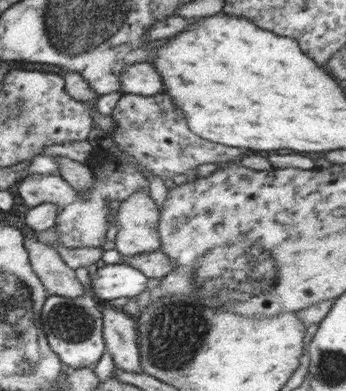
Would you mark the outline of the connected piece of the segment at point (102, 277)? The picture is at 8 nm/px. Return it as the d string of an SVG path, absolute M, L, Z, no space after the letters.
M105 264L93 276L85 276L88 288L94 288L102 303L114 298L132 298L147 289L148 278L128 264Z

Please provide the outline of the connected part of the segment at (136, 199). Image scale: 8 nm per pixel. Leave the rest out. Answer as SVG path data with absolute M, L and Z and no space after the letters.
M144 191L133 192L125 201L121 201L120 208L116 210L116 240L114 248L124 256L148 254L162 248L160 241L160 212L151 195Z

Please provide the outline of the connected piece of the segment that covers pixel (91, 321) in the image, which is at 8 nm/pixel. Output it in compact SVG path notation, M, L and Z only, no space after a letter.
M88 292L75 299L49 295L41 309L42 326L52 351L68 370L96 365L107 351L103 337L103 316L98 303Z

